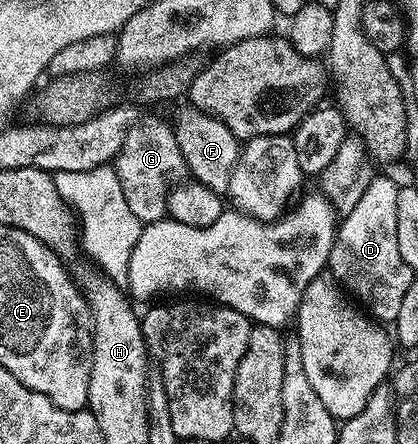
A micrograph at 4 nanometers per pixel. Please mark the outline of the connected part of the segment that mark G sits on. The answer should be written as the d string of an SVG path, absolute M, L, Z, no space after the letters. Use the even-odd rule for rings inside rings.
M140 118L129 123L123 148L119 148L115 159L115 169L128 207L142 224L148 224L166 217L170 191L186 177L187 171L172 125L161 118Z

